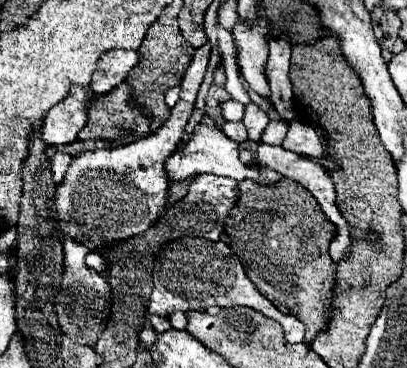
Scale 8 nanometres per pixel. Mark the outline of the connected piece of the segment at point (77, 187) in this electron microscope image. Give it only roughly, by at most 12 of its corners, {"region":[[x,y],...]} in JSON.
{"region":[[211,44],[157,132],[73,158],[61,236],[93,250],[163,214],[163,164],[183,140]]}

